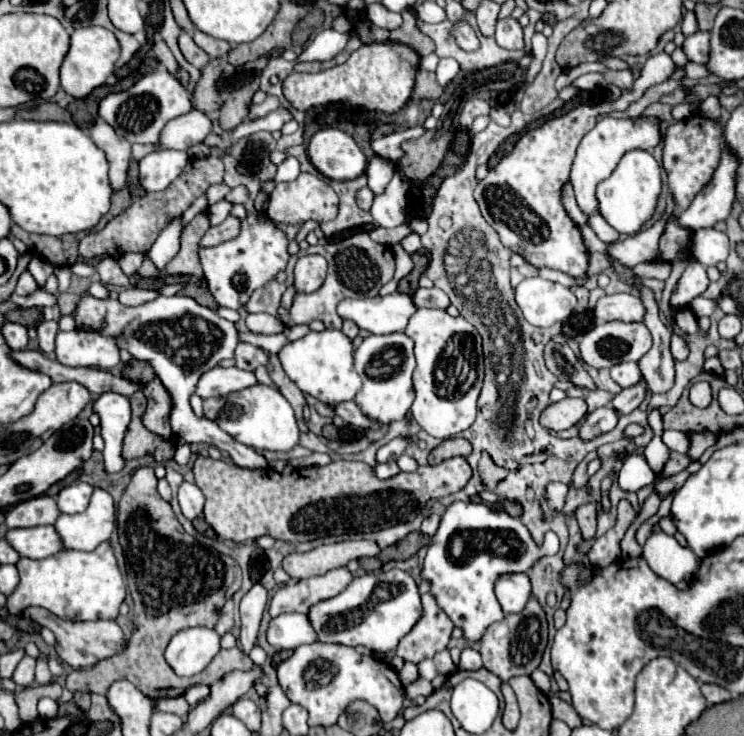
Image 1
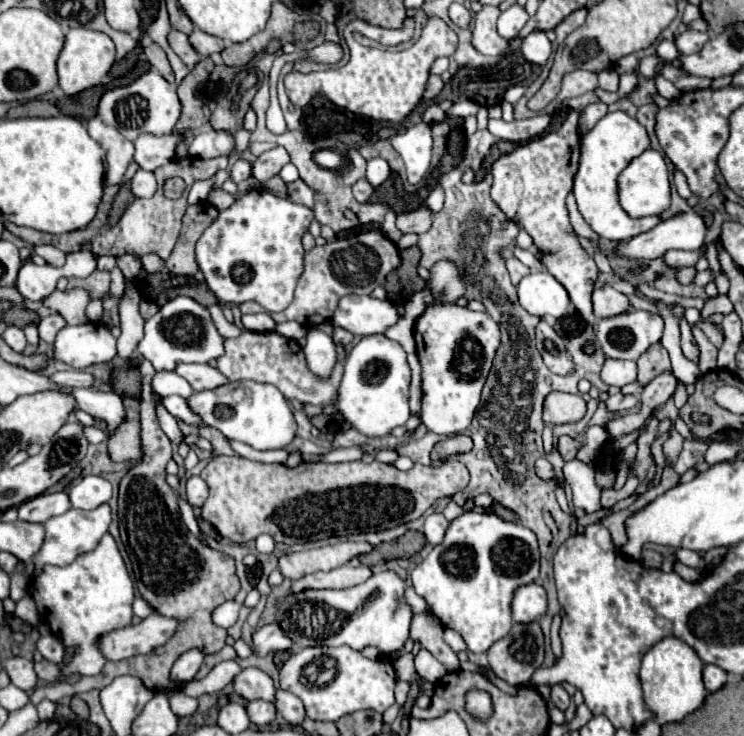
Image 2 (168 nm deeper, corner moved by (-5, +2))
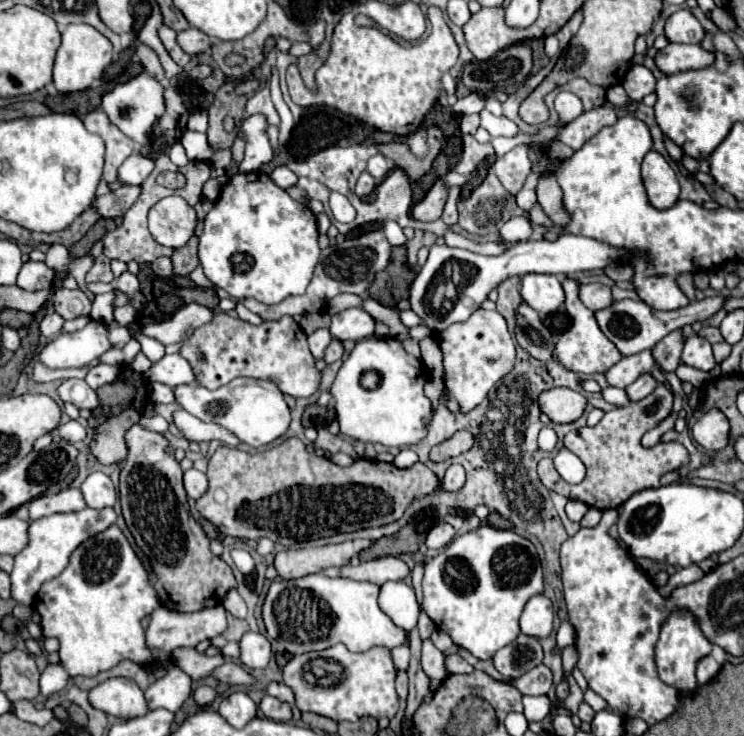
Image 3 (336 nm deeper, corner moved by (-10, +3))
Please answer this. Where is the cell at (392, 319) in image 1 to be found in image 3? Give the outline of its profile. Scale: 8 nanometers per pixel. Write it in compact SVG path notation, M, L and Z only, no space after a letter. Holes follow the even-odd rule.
M351 307L341 313L331 315L329 331L339 341L359 341L375 333L375 319L363 307Z

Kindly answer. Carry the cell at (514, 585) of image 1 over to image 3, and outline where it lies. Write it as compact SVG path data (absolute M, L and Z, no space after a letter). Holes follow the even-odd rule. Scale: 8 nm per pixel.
M535 595L527 601L521 615L521 631L543 639L553 631L553 603L545 595Z

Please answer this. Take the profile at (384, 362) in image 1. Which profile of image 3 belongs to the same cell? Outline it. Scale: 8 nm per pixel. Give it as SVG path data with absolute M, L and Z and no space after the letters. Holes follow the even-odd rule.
M381 337L357 343L343 361L331 387L341 433L363 443L381 443L385 447L407 447L421 441L425 427L431 423L431 401L425 397L423 385L423 363L411 357L399 339ZM365 371L379 373L383 387L371 391L361 387L361 375Z

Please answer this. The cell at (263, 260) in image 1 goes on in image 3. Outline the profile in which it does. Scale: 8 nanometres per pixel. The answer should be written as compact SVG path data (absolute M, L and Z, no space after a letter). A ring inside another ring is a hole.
M263 171L255 173L237 173L231 181L221 189L215 207L205 217L205 227L199 237L199 259L207 279L227 291L233 299L253 297L265 305L277 305L293 295L303 295L307 285L311 283L317 259L319 259L319 245L317 245L317 225L313 211L297 203L287 195L285 189L277 187L269 175Z

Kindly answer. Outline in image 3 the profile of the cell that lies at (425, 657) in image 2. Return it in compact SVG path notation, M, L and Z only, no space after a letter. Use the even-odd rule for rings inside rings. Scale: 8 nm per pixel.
M425 639L425 641L423 641L423 653L421 653L421 665L423 665L423 671L425 671L431 679L443 681L443 679L447 677L443 659L445 659L445 655L443 655L429 639Z

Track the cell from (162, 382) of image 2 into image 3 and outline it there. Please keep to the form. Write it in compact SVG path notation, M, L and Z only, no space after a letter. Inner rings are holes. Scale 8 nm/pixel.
M137 331L137 333L133 333L133 337L141 343L141 351L153 361L153 363L157 363L157 361L161 361L161 357L165 355L165 347L157 341L157 339L149 339L149 337L143 337L141 335L141 331Z

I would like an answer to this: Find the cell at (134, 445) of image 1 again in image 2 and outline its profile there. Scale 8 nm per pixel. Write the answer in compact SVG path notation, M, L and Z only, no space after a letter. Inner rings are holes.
M124 398L126 416L122 424L108 434L108 454L114 462L138 462L142 458L140 446L140 402L136 398Z

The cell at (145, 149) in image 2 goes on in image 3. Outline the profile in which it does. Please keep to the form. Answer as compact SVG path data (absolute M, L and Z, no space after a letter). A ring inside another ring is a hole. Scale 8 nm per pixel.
M133 153L119 167L119 179L125 185L139 185L149 177L153 167L155 167L155 157L153 155L149 155L149 153Z

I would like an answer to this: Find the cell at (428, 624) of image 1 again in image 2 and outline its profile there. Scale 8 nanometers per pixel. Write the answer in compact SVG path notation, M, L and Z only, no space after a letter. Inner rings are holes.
M424 612L424 614L414 616L412 628L410 628L412 640L414 642L420 642L422 648L430 650L444 664L444 668L448 672L458 670L460 668L460 660L458 660L456 652L444 642L442 634L444 634L442 624L430 612Z

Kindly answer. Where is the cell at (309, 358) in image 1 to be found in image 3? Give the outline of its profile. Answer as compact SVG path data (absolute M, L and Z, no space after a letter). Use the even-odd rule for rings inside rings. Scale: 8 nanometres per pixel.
M317 329L315 333L309 335L309 349L311 349L311 353L313 353L315 359L323 359L325 349L329 347L331 339L333 339L333 337L331 337L329 329Z

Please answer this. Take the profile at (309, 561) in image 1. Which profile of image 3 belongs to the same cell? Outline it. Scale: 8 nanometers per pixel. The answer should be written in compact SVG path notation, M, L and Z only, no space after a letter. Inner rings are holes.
M369 539L345 541L339 545L309 547L297 551L279 551L275 555L275 567L283 579L301 579L311 573L319 573L325 567L347 565L349 559L371 545Z

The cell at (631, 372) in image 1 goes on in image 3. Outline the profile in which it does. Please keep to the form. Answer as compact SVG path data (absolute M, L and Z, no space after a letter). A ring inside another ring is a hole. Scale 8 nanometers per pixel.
M643 351L639 355L631 355L631 357L623 357L619 363L615 363L607 373L607 383L613 387L627 387L631 385L637 377L649 373L653 367L653 359L651 359L651 351Z

